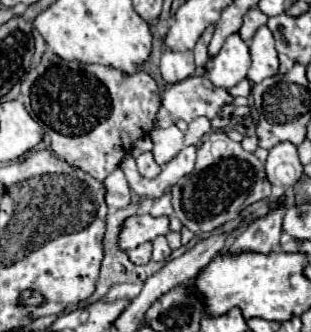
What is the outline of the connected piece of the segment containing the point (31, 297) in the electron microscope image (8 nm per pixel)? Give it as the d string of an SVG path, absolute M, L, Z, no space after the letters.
M24 291L22 295L20 295L20 299L18 299L18 303L22 303L22 305L32 305L32 307L40 307L42 303L44 303L44 299L42 299L42 295L38 293L38 291Z

